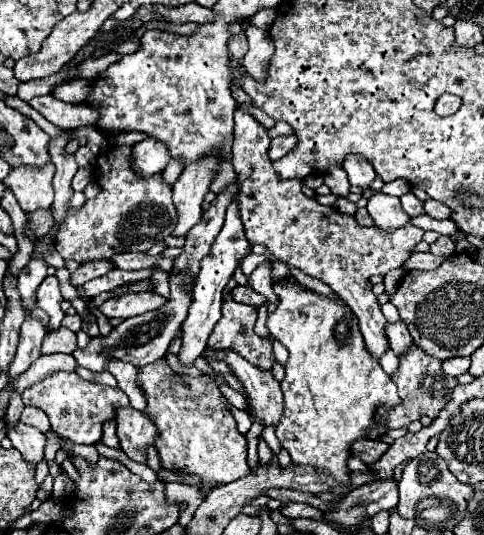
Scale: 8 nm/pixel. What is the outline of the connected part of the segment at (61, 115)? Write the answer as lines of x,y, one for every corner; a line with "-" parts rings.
37,96
27,102
39,114
43,114
51,124
59,128
79,128
79,126
95,126
99,116
91,106
73,106
57,100
55,96

